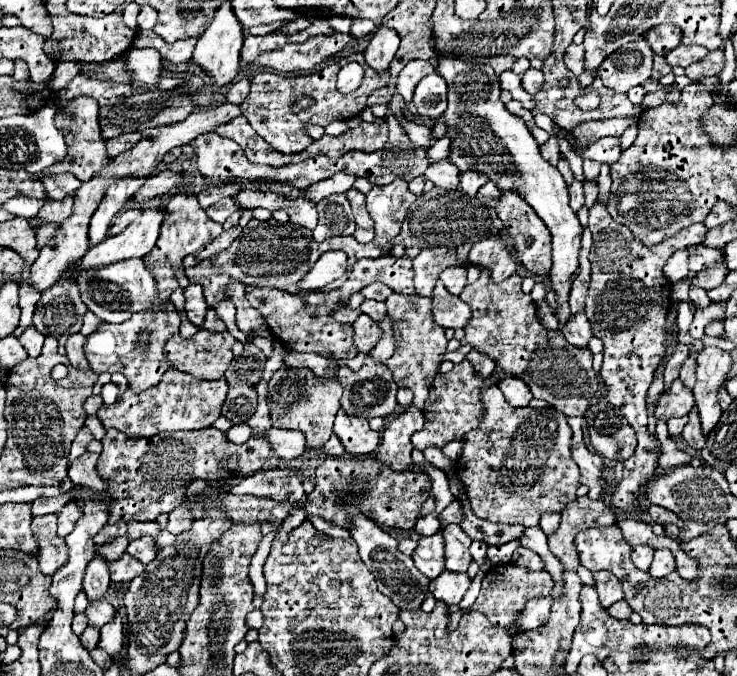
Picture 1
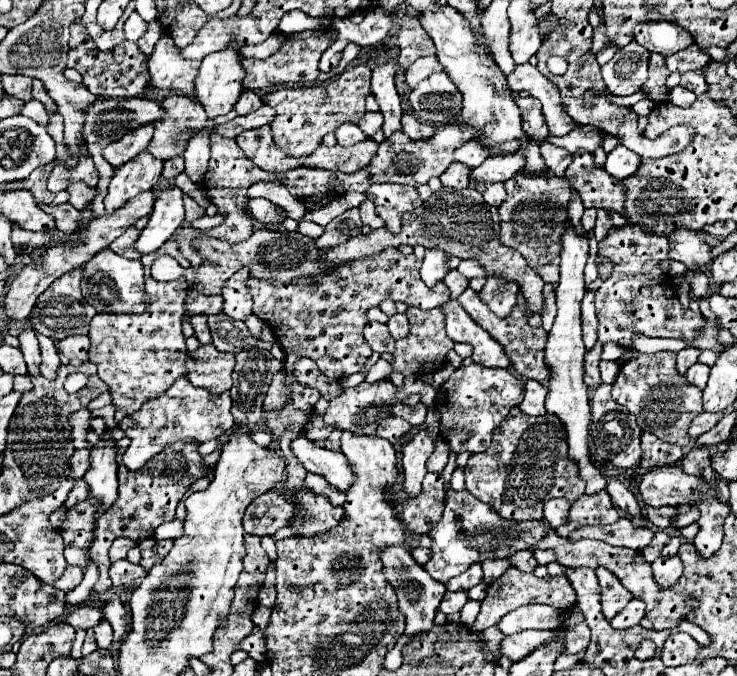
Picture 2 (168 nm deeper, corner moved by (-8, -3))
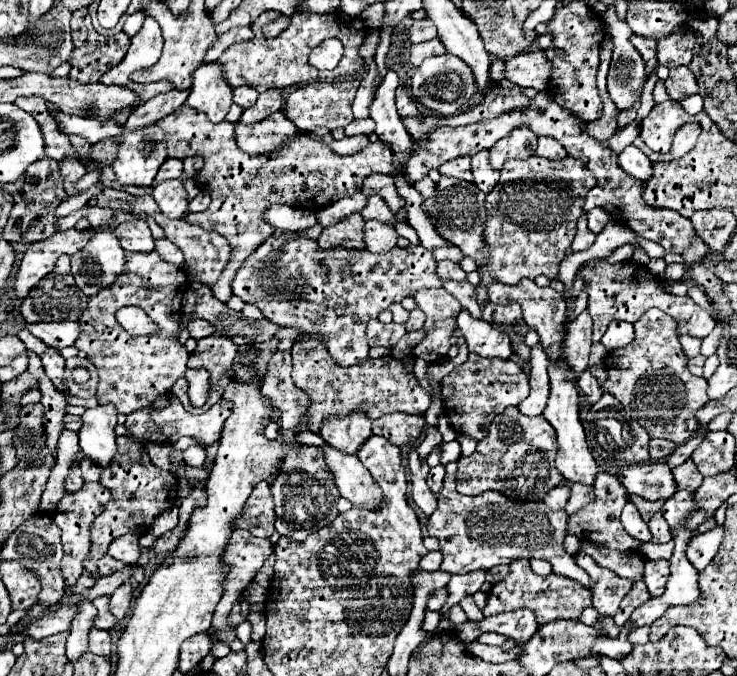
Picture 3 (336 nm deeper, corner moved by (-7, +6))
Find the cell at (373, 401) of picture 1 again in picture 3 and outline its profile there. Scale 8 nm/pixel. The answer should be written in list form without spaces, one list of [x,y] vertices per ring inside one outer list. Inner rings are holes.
[[[355,412],[345,418],[331,418],[323,424],[323,440],[345,454],[357,454],[359,446],[371,436],[371,420],[363,412]]]

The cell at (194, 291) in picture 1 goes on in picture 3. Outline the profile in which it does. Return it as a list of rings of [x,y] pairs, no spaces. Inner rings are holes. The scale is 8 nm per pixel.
[[[195,318],[195,320],[191,320],[191,322],[187,324],[187,330],[189,330],[189,336],[191,336],[191,338],[199,340],[199,338],[203,338],[203,336],[209,336],[209,334],[213,334],[213,332],[215,332],[215,326],[207,324],[205,320],[199,320],[199,318]]]

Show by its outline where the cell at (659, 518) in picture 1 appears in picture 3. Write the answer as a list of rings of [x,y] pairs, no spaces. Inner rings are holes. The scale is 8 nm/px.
[[[629,496],[629,500],[635,504],[635,508],[639,510],[639,514],[645,518],[645,522],[649,522],[653,518],[653,514],[659,512],[665,502],[665,500],[647,501],[645,498],[639,498],[639,496]]]

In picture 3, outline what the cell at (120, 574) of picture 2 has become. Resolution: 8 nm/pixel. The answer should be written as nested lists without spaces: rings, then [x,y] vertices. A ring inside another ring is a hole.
[[[105,554],[99,562],[97,562],[97,568],[99,568],[99,576],[111,576],[113,572],[119,572],[119,570],[123,570],[123,562],[119,562],[119,560],[115,560],[115,558],[111,558],[109,554]]]

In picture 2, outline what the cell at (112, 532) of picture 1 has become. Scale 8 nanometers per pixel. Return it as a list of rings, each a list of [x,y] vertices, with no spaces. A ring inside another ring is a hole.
[[[116,539],[110,547],[110,559],[112,561],[118,561],[118,559],[126,559],[126,553],[130,547],[134,547],[136,541],[132,539]]]

